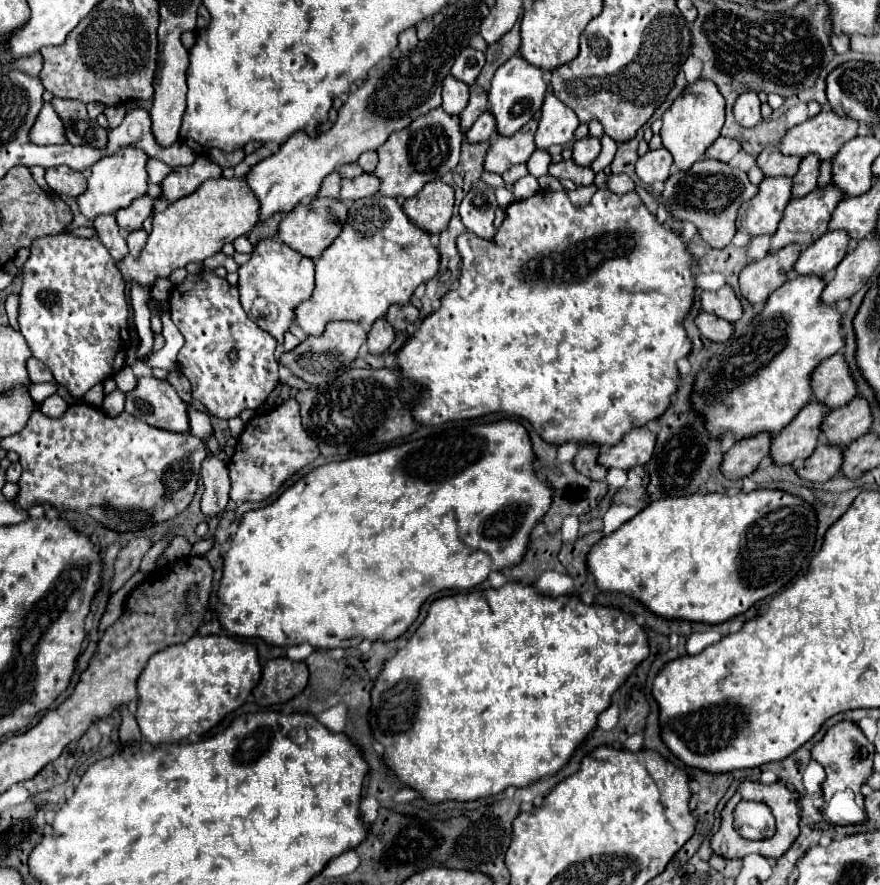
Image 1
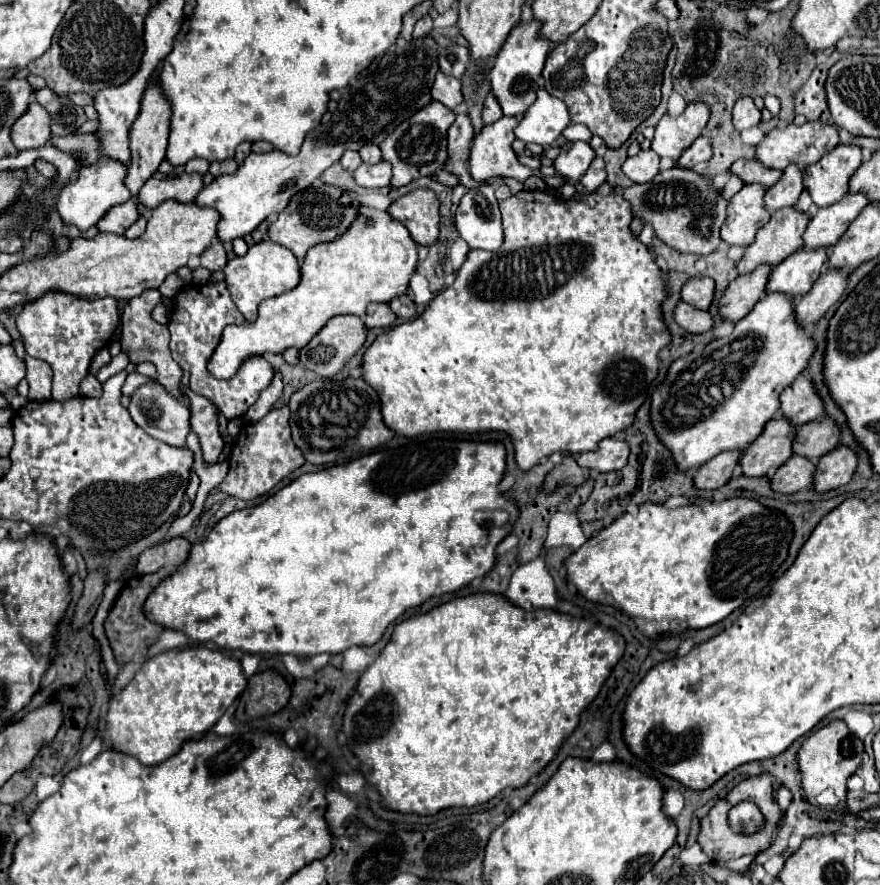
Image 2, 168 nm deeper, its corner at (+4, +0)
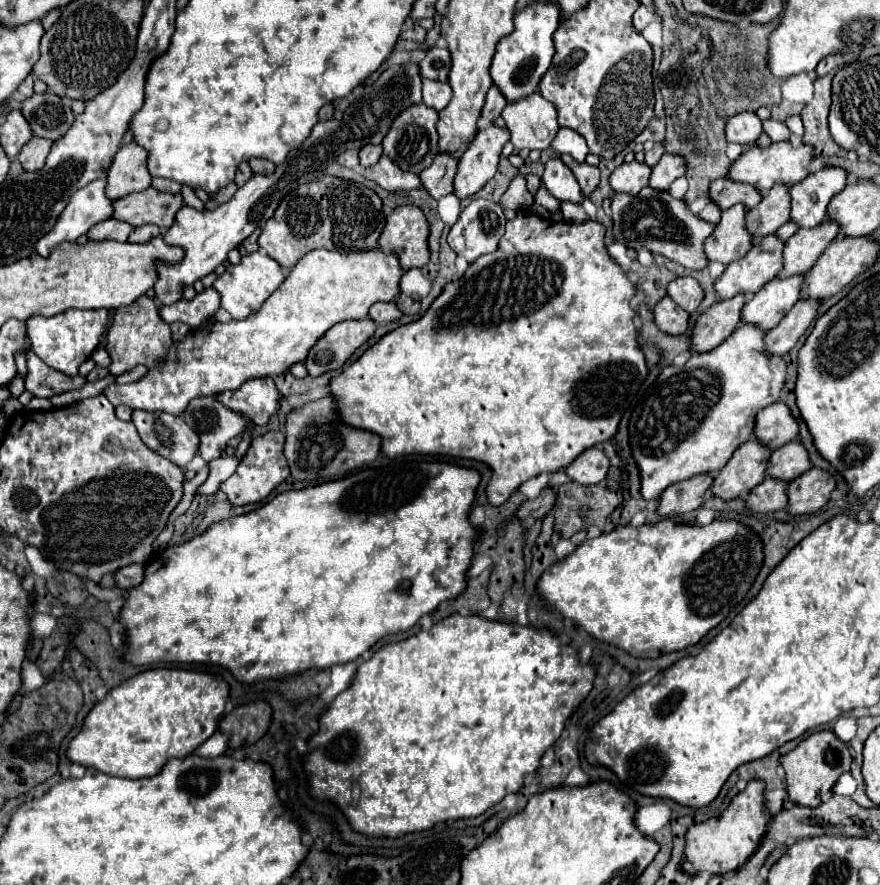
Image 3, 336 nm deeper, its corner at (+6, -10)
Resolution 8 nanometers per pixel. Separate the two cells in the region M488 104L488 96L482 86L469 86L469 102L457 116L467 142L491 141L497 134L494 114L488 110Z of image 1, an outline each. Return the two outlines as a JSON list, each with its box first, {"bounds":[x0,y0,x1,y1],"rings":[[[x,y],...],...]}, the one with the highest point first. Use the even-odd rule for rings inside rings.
[{"bounds":[457,84,488,133],"rings":[[[477,84],[469,86],[469,102],[467,107],[457,116],[462,133],[468,132],[478,117],[488,110],[488,96],[482,86]]]},{"bounds":[465,110,497,143],"rings":[[[489,110],[484,111],[477,121],[475,121],[465,133],[465,140],[469,143],[479,143],[485,141],[491,141],[497,134],[497,128],[495,123],[494,114],[491,114]]]}]

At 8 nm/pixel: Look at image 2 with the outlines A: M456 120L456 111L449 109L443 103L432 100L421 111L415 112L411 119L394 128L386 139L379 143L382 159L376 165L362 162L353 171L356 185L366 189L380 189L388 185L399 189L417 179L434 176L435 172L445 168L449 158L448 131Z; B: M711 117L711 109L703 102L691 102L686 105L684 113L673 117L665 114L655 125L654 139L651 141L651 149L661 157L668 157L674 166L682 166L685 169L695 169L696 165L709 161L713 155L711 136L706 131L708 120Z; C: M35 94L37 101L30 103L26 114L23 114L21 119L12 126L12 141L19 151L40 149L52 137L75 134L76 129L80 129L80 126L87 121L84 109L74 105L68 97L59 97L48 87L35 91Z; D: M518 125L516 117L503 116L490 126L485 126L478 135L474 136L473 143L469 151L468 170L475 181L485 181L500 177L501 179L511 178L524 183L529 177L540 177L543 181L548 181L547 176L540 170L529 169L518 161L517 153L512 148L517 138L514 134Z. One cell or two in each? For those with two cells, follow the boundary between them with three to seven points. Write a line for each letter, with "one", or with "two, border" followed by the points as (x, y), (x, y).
A: two, border (381, 161), (385, 161), (390, 165), (392, 176), (389, 184)
B: two, border (705, 131), (680, 155), (677, 165)
C: two, border (37, 101), (49, 115), (52, 136)
D: one

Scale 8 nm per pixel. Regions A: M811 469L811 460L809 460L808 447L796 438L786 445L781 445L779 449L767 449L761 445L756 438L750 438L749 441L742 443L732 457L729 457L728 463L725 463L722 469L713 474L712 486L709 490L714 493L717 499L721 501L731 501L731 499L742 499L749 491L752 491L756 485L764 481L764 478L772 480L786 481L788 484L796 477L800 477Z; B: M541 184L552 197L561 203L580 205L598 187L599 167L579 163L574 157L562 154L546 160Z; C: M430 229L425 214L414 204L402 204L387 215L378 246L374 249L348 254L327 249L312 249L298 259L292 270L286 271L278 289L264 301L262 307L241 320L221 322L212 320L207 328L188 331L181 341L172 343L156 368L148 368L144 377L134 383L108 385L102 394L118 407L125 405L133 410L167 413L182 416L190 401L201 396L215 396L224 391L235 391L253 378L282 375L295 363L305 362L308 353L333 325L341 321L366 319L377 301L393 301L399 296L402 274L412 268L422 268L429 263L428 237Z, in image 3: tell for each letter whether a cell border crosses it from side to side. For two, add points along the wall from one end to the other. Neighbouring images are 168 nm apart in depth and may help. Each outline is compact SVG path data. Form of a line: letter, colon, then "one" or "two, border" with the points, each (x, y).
A: two, border (772, 450), (764, 464), (765, 477)
B: two, border (558, 158), (570, 169), (585, 197)
C: two, border (378, 245), (384, 252), (392, 253), (396, 257), (399, 267), (403, 271)

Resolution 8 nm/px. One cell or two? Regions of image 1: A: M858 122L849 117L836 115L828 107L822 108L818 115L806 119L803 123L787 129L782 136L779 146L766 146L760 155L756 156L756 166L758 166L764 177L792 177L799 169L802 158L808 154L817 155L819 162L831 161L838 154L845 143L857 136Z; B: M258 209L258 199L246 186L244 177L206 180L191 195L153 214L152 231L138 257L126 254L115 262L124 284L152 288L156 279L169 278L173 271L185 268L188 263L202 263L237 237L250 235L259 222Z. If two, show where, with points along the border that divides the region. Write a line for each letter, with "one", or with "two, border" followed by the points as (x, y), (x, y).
A: two, border (779, 146), (779, 150), (783, 154), (795, 156), (799, 160)
B: one

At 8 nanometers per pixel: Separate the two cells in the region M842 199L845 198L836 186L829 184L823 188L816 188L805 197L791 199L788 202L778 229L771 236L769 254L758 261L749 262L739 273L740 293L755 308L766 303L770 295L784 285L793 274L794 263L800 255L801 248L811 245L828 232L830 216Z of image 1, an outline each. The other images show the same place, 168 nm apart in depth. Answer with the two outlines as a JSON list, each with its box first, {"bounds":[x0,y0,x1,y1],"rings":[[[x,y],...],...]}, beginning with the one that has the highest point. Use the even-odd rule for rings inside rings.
[{"bounds":[769,184,845,254],"rings":[[[831,184],[825,185],[823,188],[816,188],[805,197],[791,199],[786,205],[778,229],[771,236],[769,254],[779,251],[786,245],[796,244],[803,248],[822,237],[824,233],[828,232],[830,216],[842,199],[845,199],[842,193]]]},{"bounds":[739,245,800,308],"rings":[[[786,245],[758,261],[746,264],[739,273],[740,293],[755,308],[766,303],[770,295],[793,274],[800,251],[799,245]]]}]

